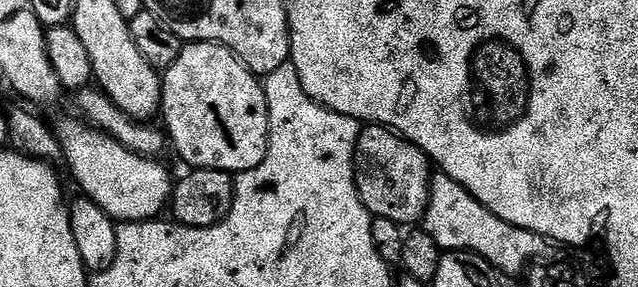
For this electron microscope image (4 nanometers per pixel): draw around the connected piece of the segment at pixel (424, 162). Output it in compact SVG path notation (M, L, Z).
M367 125L360 130L355 146L355 184L372 216L385 217L400 225L418 224L429 205L432 174L433 164L422 149L390 127Z

